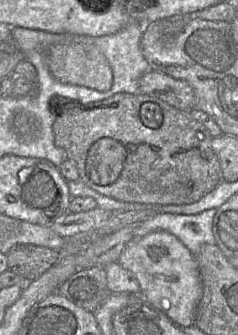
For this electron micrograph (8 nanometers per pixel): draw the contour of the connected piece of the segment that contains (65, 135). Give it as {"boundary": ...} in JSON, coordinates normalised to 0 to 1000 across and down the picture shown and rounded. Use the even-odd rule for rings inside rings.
{"boundary":[[[492,278],[458,293],[391,307],[286,310],[265,337],[235,349],[223,370],[223,394],[231,433],[269,445],[277,472],[315,490],[336,528],[332,534],[382,564],[496,600],[660,618],[803,609],[887,573],[933,540],[924,487],[891,445],[887,421],[895,409],[878,391],[845,364],[807,349],[798,331],[756,328],[647,287]]]}

